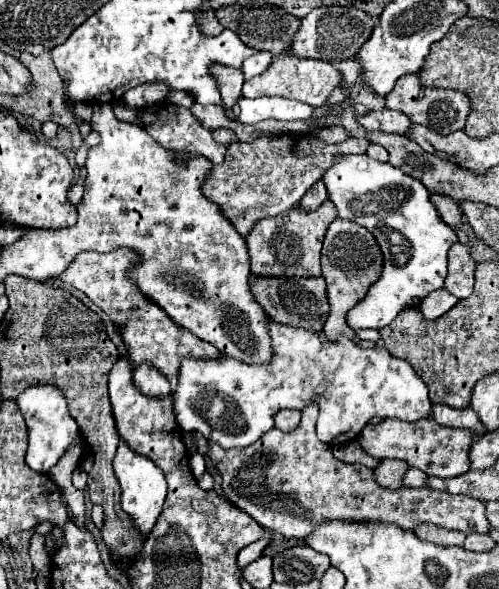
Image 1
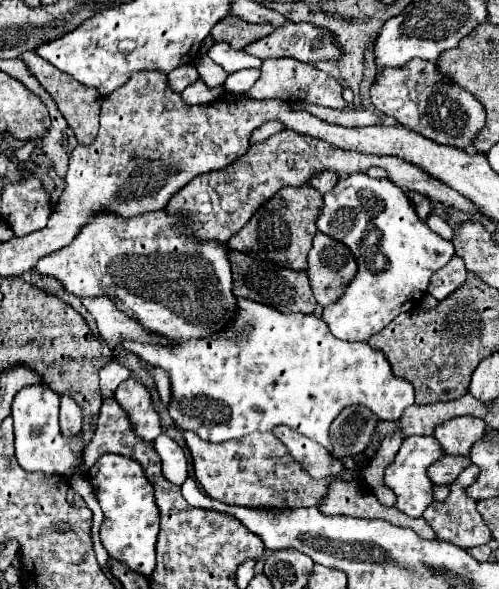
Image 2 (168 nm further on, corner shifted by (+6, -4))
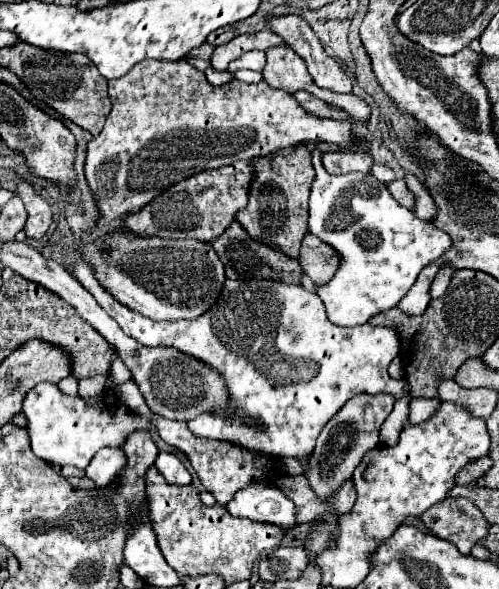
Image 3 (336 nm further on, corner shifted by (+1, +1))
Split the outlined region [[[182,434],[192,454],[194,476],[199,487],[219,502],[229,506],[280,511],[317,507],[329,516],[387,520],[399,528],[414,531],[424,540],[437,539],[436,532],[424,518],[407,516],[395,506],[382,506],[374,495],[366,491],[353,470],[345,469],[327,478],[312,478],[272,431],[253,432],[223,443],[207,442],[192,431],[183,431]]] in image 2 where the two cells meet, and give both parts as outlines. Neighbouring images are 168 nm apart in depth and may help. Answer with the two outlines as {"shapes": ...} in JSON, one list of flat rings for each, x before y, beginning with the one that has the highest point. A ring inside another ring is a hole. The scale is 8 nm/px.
{"shapes":[[[192,431,182,434,192,454,194,476,199,487,208,496,229,506,280,511,317,507,327,498,334,482,350,482,357,478,357,472,347,469,327,478,312,478,272,431,253,432,223,443,207,442]],[[358,478,350,482,343,480,334,482,329,488,327,498,324,498,317,508,329,516,343,515,387,520,399,528,414,531,424,540,437,539,436,532,424,518,407,516,395,506,382,506,374,495,366,491]]]}

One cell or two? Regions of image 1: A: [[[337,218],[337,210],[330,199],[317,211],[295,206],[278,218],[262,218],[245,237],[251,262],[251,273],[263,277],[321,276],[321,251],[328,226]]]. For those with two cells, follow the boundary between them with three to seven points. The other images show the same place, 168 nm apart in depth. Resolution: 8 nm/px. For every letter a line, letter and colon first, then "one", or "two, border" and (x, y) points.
A: one

